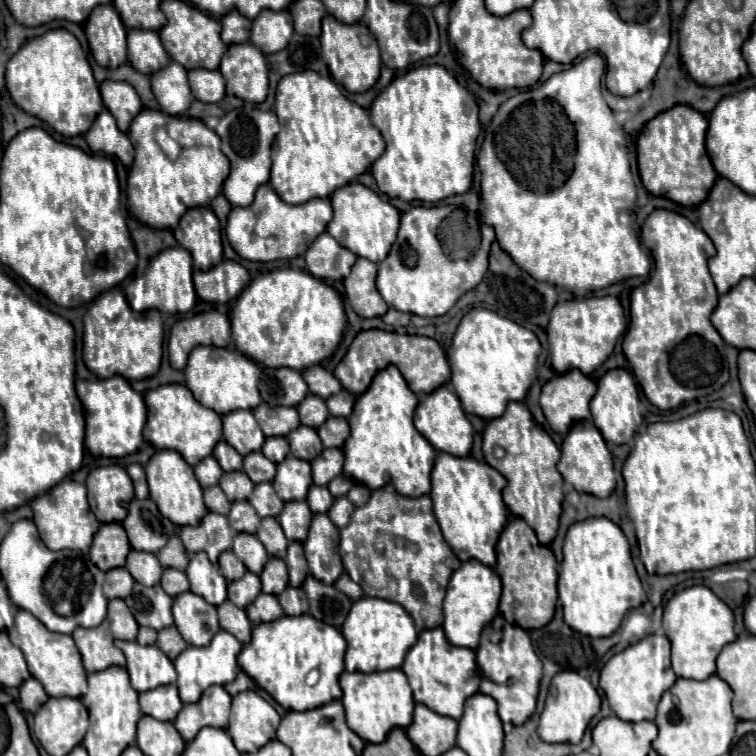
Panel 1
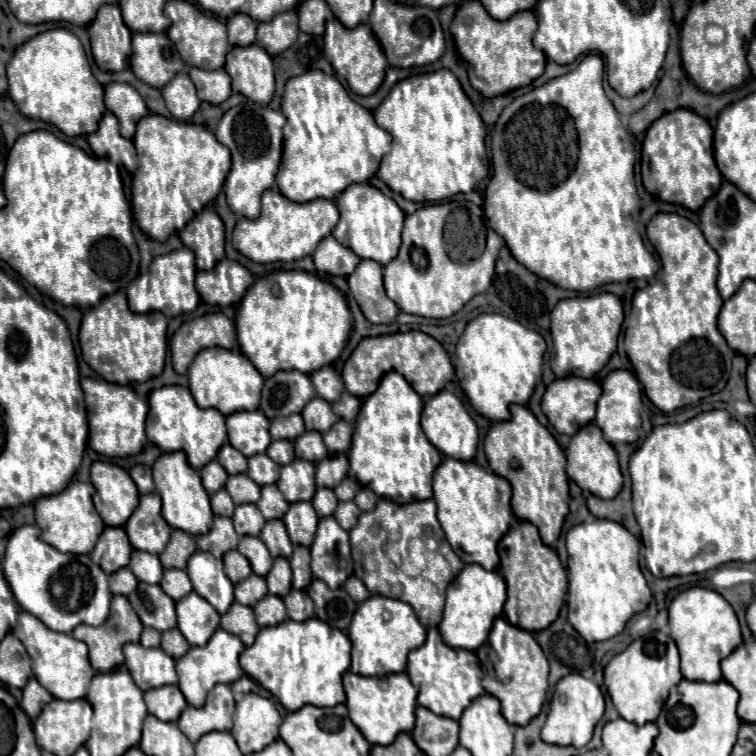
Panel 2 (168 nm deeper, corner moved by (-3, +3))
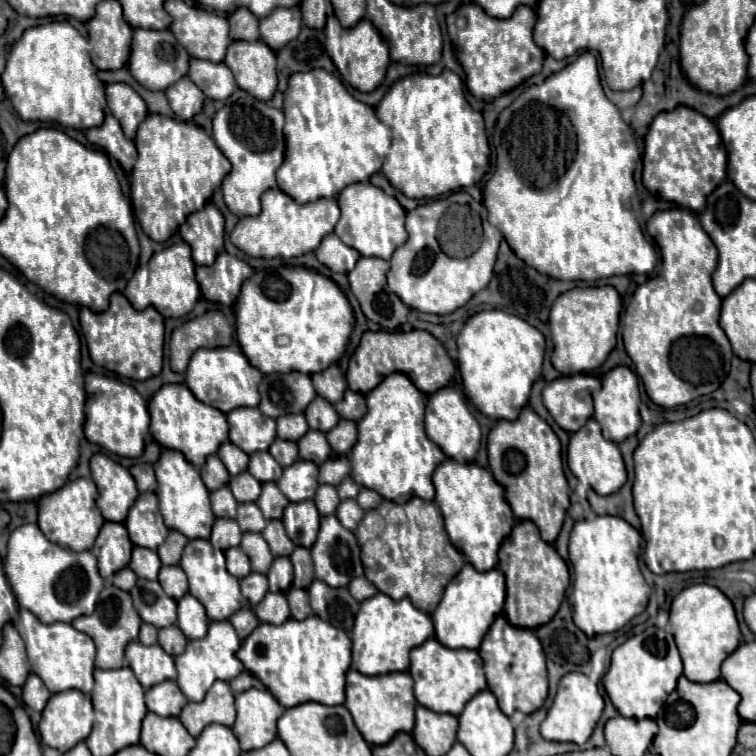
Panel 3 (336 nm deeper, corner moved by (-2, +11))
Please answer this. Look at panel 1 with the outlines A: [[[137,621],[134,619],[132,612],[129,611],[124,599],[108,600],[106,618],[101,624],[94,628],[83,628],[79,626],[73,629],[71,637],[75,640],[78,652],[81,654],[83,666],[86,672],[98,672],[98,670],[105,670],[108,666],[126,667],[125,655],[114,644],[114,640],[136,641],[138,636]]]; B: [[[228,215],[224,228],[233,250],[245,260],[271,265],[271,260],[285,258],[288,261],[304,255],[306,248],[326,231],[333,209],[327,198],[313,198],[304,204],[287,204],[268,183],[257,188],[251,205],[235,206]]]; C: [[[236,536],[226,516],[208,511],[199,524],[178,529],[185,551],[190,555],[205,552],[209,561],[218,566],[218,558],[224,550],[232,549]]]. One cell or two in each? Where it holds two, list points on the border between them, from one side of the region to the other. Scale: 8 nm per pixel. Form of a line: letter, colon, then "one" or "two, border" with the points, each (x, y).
A: one
B: one
C: one

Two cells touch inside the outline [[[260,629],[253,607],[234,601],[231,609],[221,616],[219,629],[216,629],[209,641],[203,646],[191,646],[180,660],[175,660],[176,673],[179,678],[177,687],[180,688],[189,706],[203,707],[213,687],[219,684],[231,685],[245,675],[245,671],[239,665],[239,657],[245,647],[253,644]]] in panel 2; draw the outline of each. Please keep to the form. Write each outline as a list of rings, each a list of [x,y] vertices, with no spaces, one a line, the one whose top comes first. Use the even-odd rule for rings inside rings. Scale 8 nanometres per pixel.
[[[236,601],[232,603],[231,609],[228,609],[228,612],[221,616],[219,628],[236,635],[245,647],[253,644],[261,629],[258,622],[256,622],[253,607],[241,605]]]
[[[219,628],[203,646],[191,646],[180,660],[175,660],[179,678],[177,687],[180,688],[189,706],[203,707],[213,687],[219,684],[231,685],[245,675],[245,671],[239,665],[239,657],[244,652],[244,648],[244,643],[236,635]]]

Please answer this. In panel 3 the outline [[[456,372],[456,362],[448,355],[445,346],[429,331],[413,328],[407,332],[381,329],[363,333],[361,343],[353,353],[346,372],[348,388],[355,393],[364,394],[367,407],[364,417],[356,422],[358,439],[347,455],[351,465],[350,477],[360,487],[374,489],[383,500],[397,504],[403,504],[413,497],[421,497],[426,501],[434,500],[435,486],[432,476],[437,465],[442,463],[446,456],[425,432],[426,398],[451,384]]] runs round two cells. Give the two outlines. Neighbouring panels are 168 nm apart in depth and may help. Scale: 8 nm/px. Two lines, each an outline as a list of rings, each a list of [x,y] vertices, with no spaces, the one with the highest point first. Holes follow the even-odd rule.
[[[413,328],[412,331],[366,331],[347,367],[347,386],[355,393],[370,393],[390,373],[403,373],[426,397],[451,384],[457,372],[456,362],[451,359],[445,346],[429,331]]]
[[[390,373],[376,385],[370,393],[364,394],[367,411],[360,421],[356,422],[358,439],[352,447],[348,458],[350,458],[352,477],[360,487],[374,489],[383,500],[394,501],[403,504],[413,497],[421,497],[426,501],[435,498],[435,486],[432,483],[432,476],[439,463],[445,460],[443,451],[427,437],[424,426],[426,396],[416,389],[415,384],[403,373]]]

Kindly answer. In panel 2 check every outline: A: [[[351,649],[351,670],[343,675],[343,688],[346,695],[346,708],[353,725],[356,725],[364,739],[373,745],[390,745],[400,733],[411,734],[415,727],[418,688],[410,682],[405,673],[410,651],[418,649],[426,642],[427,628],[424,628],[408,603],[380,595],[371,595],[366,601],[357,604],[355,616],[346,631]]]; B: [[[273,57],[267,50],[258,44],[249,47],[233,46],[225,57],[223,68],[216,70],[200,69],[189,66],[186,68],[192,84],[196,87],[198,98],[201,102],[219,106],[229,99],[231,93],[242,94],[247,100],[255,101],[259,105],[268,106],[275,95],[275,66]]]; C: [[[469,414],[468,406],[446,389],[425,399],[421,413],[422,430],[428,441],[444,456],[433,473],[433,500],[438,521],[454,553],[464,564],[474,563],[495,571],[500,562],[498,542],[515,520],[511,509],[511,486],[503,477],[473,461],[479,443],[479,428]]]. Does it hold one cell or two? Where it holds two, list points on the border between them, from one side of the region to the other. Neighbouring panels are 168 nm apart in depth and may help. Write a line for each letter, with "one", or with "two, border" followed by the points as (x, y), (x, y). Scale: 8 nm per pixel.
A: two, border (351, 669), (353, 672), (363, 676), (381, 676), (389, 672), (404, 672)
B: two, border (223, 68), (230, 78), (230, 90), (232, 92)
C: two, border (444, 457), (449, 456), (458, 460), (472, 460)

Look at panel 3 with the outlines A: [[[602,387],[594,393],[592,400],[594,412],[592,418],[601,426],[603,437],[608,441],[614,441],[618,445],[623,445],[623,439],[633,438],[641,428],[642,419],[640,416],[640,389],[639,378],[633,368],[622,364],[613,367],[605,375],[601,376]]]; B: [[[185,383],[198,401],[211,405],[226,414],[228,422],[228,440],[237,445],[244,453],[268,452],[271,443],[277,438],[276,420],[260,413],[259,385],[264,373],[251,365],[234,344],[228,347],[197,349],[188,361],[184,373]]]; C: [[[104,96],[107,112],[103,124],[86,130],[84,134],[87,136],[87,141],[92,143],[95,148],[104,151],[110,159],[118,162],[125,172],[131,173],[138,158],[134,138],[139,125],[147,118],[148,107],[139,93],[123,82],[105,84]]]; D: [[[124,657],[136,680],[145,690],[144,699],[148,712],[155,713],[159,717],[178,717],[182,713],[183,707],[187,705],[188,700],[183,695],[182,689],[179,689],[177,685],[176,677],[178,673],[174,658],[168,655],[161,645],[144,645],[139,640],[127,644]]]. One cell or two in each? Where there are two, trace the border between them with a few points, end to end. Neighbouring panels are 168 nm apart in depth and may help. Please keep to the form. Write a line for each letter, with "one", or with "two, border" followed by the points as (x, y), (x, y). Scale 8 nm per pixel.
A: one
B: two, border (257, 408), (238, 407), (225, 413)
C: two, border (107, 111), (118, 120), (122, 132), (133, 140)
D: two, border (175, 680), (159, 681), (145, 690)

